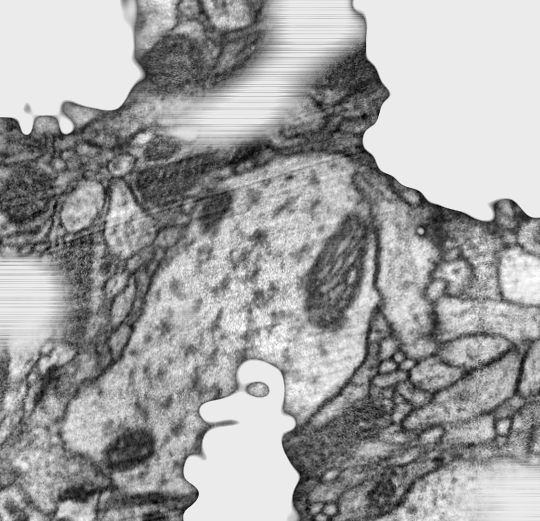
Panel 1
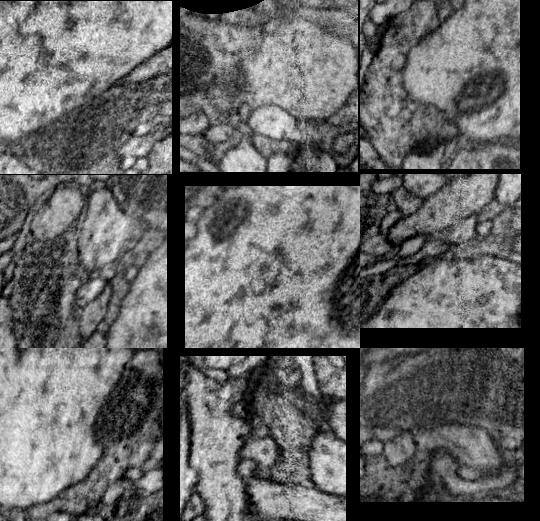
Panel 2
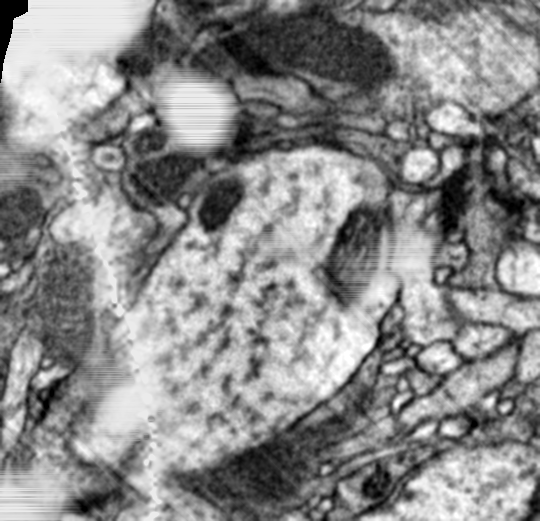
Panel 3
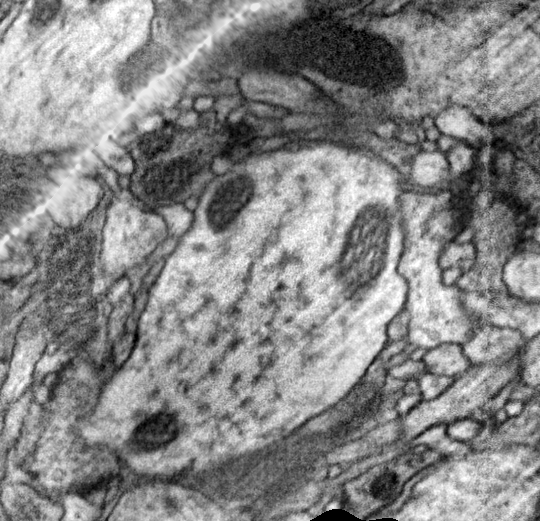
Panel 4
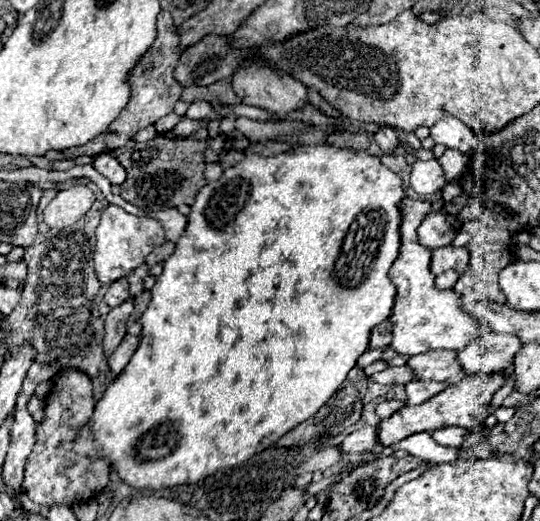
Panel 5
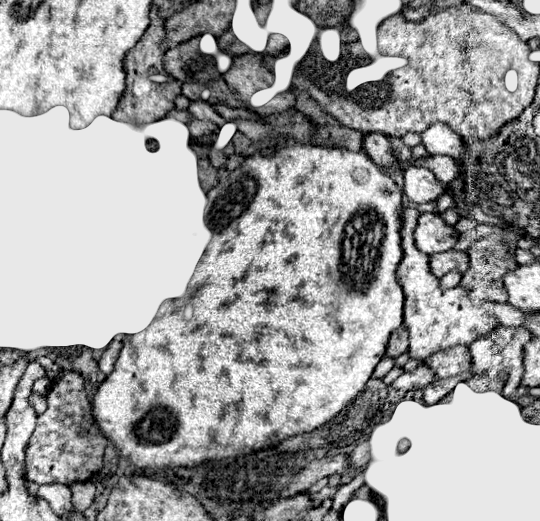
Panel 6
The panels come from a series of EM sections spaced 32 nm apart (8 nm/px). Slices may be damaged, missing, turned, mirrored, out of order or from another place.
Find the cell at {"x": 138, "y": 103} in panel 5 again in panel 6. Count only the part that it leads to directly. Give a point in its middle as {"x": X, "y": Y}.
{"x": 151, "y": 90}

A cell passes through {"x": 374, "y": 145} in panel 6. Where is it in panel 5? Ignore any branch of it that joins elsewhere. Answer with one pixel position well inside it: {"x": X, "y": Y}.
{"x": 388, "y": 139}

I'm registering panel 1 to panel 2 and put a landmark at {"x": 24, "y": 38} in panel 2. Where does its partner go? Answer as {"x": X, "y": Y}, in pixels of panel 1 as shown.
{"x": 201, "y": 391}

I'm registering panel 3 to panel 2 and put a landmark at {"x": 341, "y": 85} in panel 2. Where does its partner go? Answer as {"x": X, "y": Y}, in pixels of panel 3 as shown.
{"x": 521, "y": 79}

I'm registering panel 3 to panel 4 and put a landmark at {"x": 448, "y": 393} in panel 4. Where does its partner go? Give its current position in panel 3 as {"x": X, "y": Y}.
{"x": 440, "y": 391}

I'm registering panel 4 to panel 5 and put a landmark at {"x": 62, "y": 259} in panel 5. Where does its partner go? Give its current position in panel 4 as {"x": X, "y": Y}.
{"x": 69, "y": 258}

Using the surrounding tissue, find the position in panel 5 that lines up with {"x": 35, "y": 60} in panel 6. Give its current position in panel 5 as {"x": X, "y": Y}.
{"x": 47, "y": 84}

